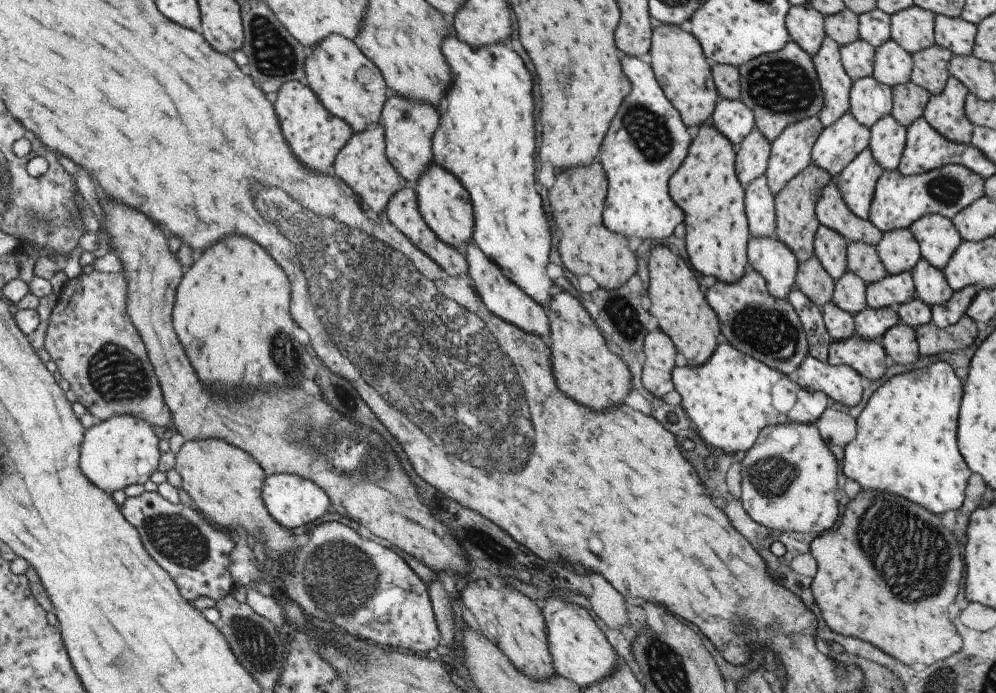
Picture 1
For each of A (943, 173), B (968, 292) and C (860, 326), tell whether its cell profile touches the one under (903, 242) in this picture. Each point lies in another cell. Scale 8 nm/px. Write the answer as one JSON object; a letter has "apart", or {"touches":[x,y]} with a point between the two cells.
{"A":{"touches":[894,228]},"B":"apart","C":"apart"}

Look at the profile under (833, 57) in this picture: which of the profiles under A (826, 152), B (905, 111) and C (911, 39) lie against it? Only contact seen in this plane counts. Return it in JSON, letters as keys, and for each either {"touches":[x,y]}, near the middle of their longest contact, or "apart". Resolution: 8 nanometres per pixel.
{"A":{"touches":[835,119]},"B":"apart","C":"apart"}

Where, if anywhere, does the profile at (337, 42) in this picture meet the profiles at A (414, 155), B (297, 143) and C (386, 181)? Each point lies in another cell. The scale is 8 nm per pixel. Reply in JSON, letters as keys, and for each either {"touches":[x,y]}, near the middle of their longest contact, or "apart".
{"A":{"touches":[381,108]},"B":{"touches":[328,110]},"C":{"touches":[366,127]}}

